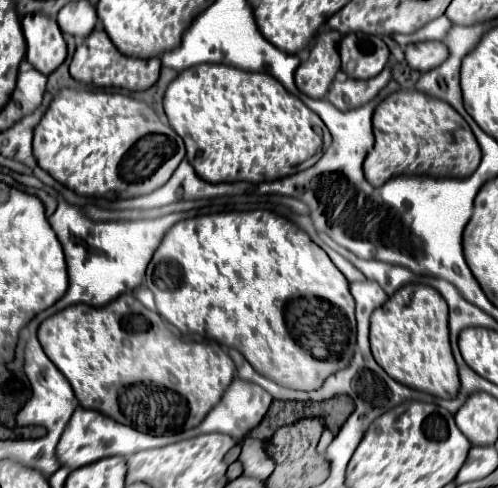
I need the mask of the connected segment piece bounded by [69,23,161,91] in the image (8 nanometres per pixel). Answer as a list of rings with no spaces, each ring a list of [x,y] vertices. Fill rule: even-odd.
[[[97,23],[97,27],[89,33],[89,37],[85,37],[77,45],[73,53],[73,61],[69,65],[69,73],[75,81],[83,81],[83,83],[97,85],[97,87],[121,87],[127,91],[145,91],[157,83],[159,67],[161,67],[161,61],[157,57],[133,59],[133,57],[121,55],[111,43],[111,39],[107,37],[107,33],[103,31],[103,25]]]

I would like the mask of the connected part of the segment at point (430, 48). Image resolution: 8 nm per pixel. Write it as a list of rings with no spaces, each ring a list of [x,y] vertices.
[[[423,41],[415,45],[407,45],[405,59],[417,71],[431,71],[445,61],[449,55],[445,43],[441,41]]]

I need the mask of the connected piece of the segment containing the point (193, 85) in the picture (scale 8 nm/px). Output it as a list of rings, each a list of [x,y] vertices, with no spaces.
[[[213,63],[197,65],[179,73],[177,79],[167,87],[163,107],[173,131],[187,145],[187,161],[193,165],[195,173],[209,183],[263,183],[283,179],[287,175],[309,169],[331,145],[329,129],[325,129],[325,123],[307,105],[303,105],[301,99],[291,95],[277,79],[267,73],[251,73]]]

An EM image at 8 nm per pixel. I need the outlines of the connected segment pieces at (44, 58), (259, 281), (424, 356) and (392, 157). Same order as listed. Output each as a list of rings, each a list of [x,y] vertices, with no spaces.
[[[31,13],[21,19],[21,29],[27,43],[27,61],[43,75],[53,73],[67,57],[67,45],[55,21]]]
[[[231,211],[179,221],[167,231],[155,251],[147,267],[145,285],[155,295],[159,315],[181,333],[199,333],[237,349],[257,373],[289,389],[319,389],[329,375],[349,365],[355,351],[355,319],[341,319],[355,317],[355,301],[345,275],[305,231],[271,211]]]
[[[411,283],[399,289],[383,307],[373,311],[369,339],[375,361],[401,385],[441,399],[457,397],[459,375],[449,345],[447,303],[433,287]]]
[[[397,91],[389,95],[373,113],[373,133],[375,147],[363,163],[365,179],[373,187],[381,187],[399,175],[465,179],[481,161],[479,143],[465,119],[449,103],[421,91]]]

